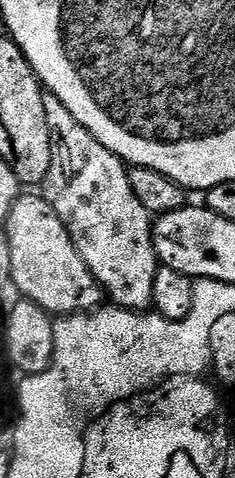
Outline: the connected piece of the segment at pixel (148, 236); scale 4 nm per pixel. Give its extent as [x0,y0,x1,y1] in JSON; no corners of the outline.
[42,94,158,313]

